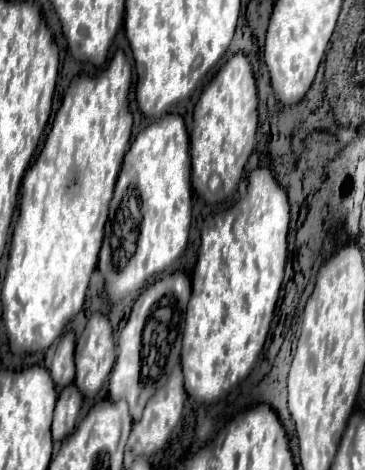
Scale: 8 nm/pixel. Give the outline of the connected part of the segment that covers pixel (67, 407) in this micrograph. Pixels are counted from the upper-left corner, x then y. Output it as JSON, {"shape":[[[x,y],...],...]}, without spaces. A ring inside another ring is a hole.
{"shape":[[[74,384],[60,392],[54,410],[54,422],[52,422],[52,436],[56,442],[62,442],[74,432],[80,408],[82,408],[82,394]]]}

